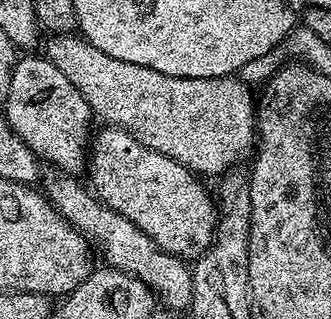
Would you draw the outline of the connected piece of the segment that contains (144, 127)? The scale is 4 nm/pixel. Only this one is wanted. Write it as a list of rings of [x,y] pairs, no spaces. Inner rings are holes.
[[[79,34],[49,35],[43,41],[42,52],[74,82],[74,90],[86,98],[105,125],[128,132],[142,146],[177,160],[193,174],[219,177],[240,166],[244,159],[247,161],[257,147],[257,101],[253,89],[235,75],[186,78],[162,74],[150,70],[150,66],[134,66],[134,62],[110,58],[110,54],[102,54],[98,46]]]

